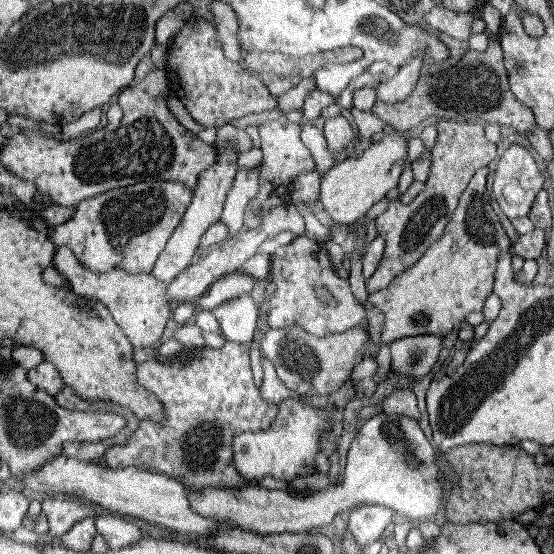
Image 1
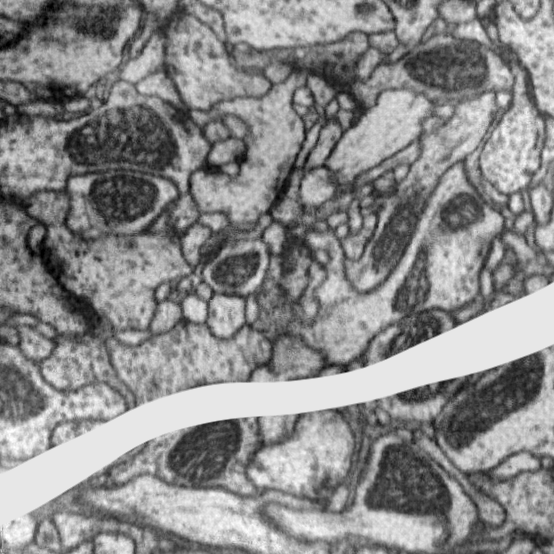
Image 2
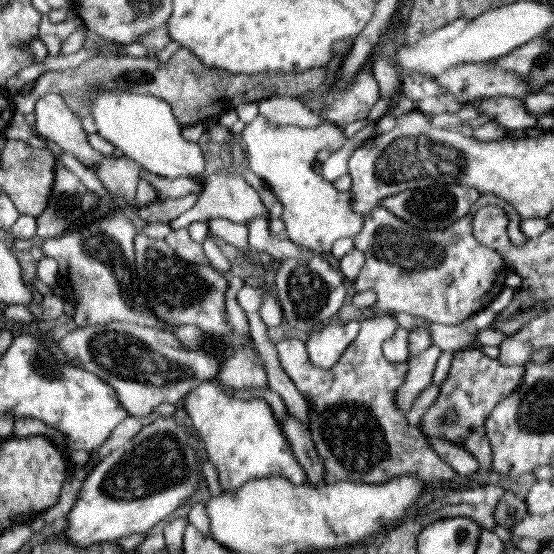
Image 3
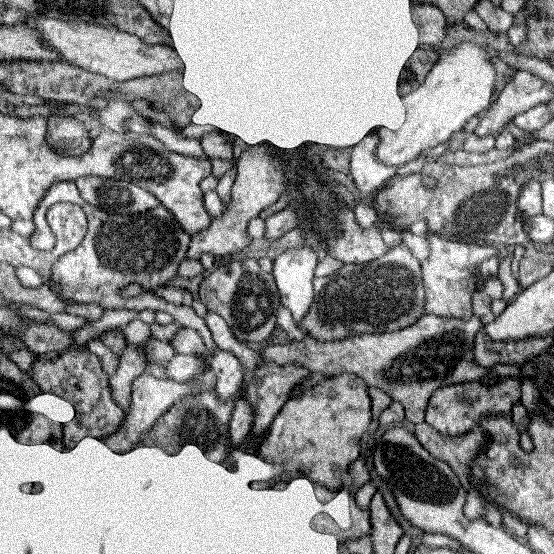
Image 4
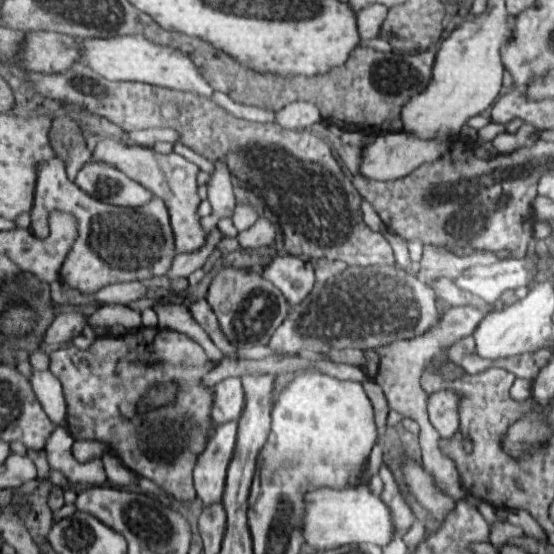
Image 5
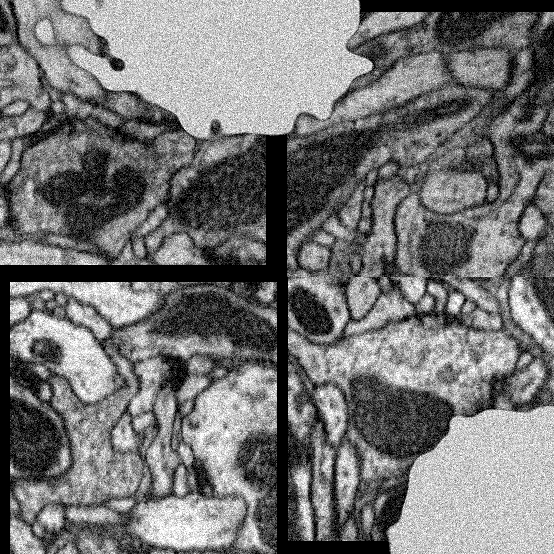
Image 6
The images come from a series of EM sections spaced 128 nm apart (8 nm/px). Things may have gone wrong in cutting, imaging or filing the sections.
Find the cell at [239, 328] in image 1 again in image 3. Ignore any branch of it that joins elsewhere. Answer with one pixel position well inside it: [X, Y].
[324, 349]

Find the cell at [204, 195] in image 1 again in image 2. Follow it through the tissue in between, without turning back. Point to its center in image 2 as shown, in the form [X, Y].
[186, 215]

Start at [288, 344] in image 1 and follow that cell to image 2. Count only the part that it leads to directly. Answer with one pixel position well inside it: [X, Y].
[292, 360]

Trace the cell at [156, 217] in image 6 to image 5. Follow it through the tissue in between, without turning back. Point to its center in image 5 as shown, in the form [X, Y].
[370, 217]

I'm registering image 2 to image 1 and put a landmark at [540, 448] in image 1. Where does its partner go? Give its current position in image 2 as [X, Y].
[548, 469]

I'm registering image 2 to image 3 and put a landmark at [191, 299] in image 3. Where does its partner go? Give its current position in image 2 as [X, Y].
[356, 283]

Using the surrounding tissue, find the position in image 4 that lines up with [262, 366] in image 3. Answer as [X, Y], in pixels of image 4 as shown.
[291, 366]

